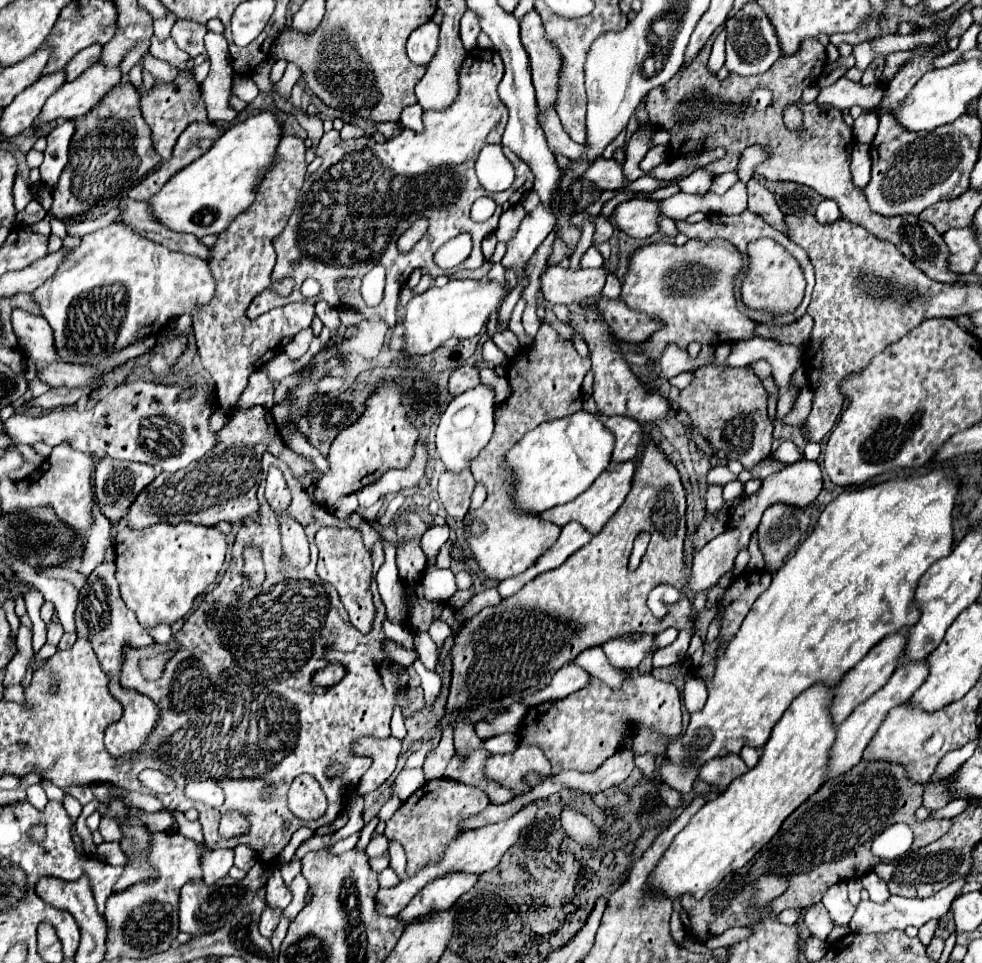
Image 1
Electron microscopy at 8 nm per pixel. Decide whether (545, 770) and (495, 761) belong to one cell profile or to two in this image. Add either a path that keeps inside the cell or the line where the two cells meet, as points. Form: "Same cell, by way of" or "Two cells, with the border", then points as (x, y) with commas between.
Same cell, by way of (544, 769), (521, 766)

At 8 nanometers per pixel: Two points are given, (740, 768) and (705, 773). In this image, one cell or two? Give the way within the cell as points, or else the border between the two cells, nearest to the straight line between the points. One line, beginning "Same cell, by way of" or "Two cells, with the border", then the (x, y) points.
Same cell, by way of (722, 767)

